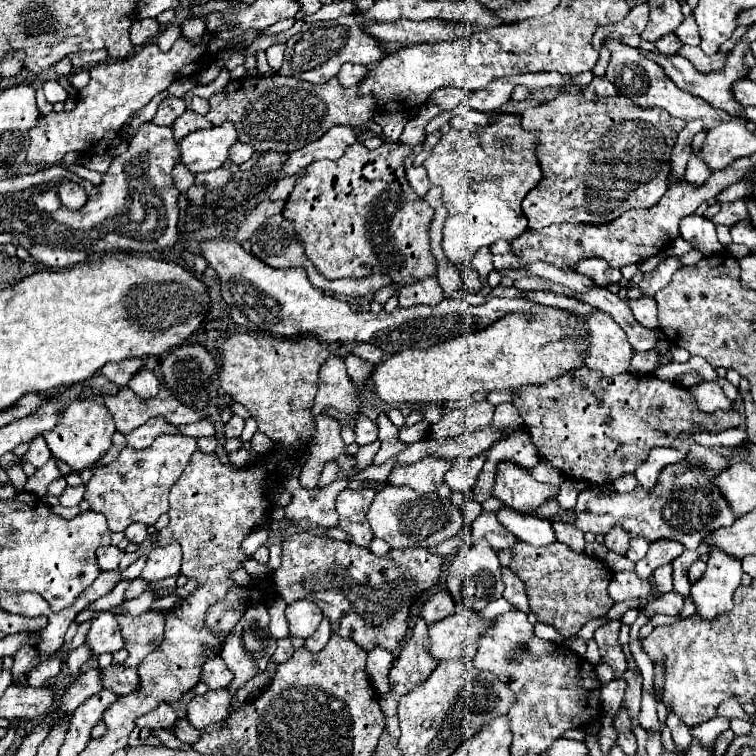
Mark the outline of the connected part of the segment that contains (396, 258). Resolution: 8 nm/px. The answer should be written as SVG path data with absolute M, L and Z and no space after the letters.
M358 141L354 147L346 147L346 155L336 161L322 159L310 163L304 175L296 179L294 191L284 207L284 217L294 223L298 239L306 245L306 255L320 275L326 279L360 279L384 273L400 285L412 285L428 275L436 275L436 261L430 253L428 237L434 209L424 199L418 199L406 181L402 161L410 151L402 143L382 143L378 149L366 149Z

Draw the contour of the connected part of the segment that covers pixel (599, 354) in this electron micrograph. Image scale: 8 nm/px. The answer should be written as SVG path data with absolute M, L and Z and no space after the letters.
M604 311L582 315L588 325L588 355L584 365L606 377L614 377L628 371L632 359L632 347L624 329Z

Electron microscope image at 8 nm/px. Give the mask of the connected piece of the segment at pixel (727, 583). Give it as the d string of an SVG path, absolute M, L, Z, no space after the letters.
M712 551L708 557L708 569L690 589L690 599L696 605L700 619L716 619L732 609L732 595L740 585L742 565L736 557Z

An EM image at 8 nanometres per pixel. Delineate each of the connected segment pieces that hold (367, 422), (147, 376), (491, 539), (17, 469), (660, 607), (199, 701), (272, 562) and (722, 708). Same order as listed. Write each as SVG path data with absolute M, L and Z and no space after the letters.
M362 413L358 415L358 419L354 419L354 433L356 433L356 443L368 445L378 439L378 425L376 421L372 421Z
M142 367L142 371L138 371L138 375L134 375L128 383L128 387L140 395L142 399L148 399L148 397L156 397L158 391L160 391L160 381L156 379L156 375L152 371L148 371L146 367Z
M482 511L480 517L474 521L472 525L472 533L470 539L478 541L478 539L486 539L496 551L504 549L504 547L512 547L518 539L506 531L506 527L496 519L496 513L490 511Z
M14 465L14 467L10 467L10 469L7 470L7 474L11 483L18 491L24 489L28 477L21 466Z
M670 591L670 593L666 593L666 595L660 595L660 597L658 597L658 599L654 599L652 603L648 601L648 603L644 605L644 609L646 609L646 613L648 613L650 617L652 617L652 615L656 615L656 613L680 615L682 607L684 607L684 597L682 597L682 595L678 595L676 591Z
M228 689L208 691L206 695L194 697L188 703L188 721L196 729L206 729L218 721L222 721L228 715L228 709L232 705L232 697Z
M281 543L272 544L269 547L269 561L267 566L271 570L276 570L281 563L281 552L282 552L282 545Z
M730 698L726 703L720 703L716 715L724 715L724 717L730 717L730 719L732 719L732 717L738 717L738 719L746 719L746 717L748 717L736 698Z

